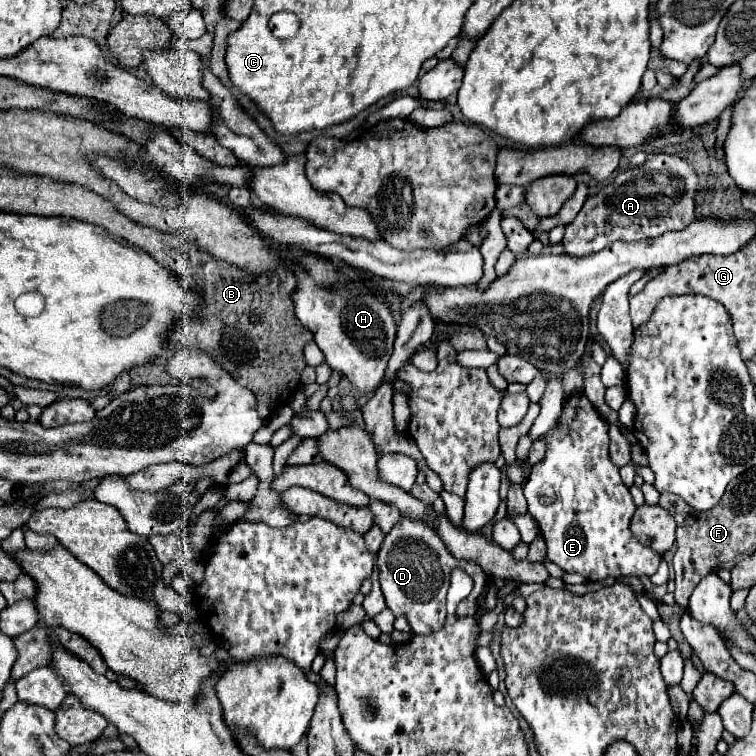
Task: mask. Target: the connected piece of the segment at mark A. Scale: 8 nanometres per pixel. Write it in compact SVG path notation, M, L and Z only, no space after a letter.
M657 154L643 166L619 172L613 184L607 184L585 200L577 218L565 228L565 254L583 258L601 252L615 240L647 240L669 230L687 228L693 222L693 210L697 206L697 182L699 178L693 166L669 154Z

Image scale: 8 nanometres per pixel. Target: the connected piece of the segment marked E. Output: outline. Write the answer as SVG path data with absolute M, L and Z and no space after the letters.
M575 392L563 402L563 412L557 424L541 436L547 444L545 458L533 466L529 482L523 486L529 514L537 522L541 536L547 544L547 558L561 566L565 572L583 574L587 580L597 582L607 576L623 576L623 574L645 574L651 576L661 562L661 556L651 548L645 548L631 534L631 518L637 510L629 488L623 484L619 476L619 468L609 458L609 436L607 422L599 416L595 406L587 400L583 392Z

